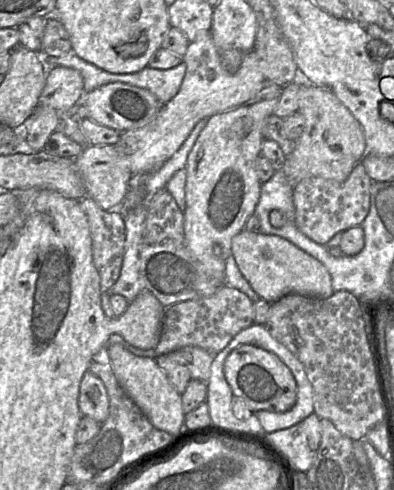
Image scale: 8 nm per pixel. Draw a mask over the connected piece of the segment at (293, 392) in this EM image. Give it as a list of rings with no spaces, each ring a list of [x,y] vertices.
[[[240,345],[227,356],[224,375],[233,395],[243,398],[253,413],[264,410],[283,413],[297,401],[297,383],[288,366],[274,353],[254,345]]]

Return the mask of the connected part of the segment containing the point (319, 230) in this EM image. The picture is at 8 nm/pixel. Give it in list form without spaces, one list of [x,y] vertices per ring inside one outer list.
[[[361,162],[343,182],[321,177],[302,180],[293,188],[297,228],[314,242],[325,245],[335,234],[360,226],[370,210],[372,182]]]

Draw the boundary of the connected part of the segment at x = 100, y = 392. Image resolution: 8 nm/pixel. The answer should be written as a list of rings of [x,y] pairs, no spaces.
[[[87,370],[79,388],[78,405],[82,416],[88,416],[102,424],[109,415],[109,399],[106,388],[95,374]]]

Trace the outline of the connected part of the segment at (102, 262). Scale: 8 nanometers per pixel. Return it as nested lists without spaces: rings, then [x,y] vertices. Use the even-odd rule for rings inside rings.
[[[93,199],[79,200],[87,216],[92,238],[93,262],[100,276],[102,291],[117,281],[125,252],[125,223],[120,211],[106,211]]]

